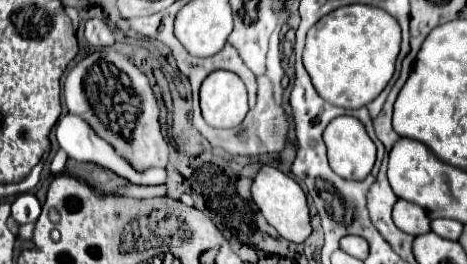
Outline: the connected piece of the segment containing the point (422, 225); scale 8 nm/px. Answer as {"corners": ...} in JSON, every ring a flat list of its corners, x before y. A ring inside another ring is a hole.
{"corners":[[398,200,394,210,392,210,392,220,396,222,396,226,406,232,406,234,412,234,412,236,418,236,418,234,426,234,430,232,430,218,428,214,412,204,412,202,406,202,406,200]]}

